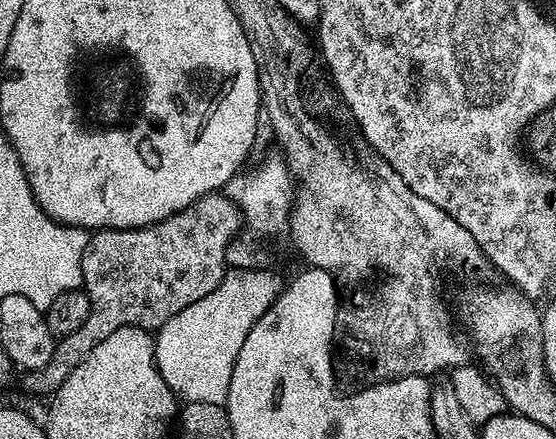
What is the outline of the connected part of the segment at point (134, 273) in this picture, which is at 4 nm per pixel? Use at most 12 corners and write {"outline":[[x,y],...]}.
{"outline":[[223,192],[82,255],[90,315],[23,374],[55,394],[118,327],[206,299],[242,230]]}

